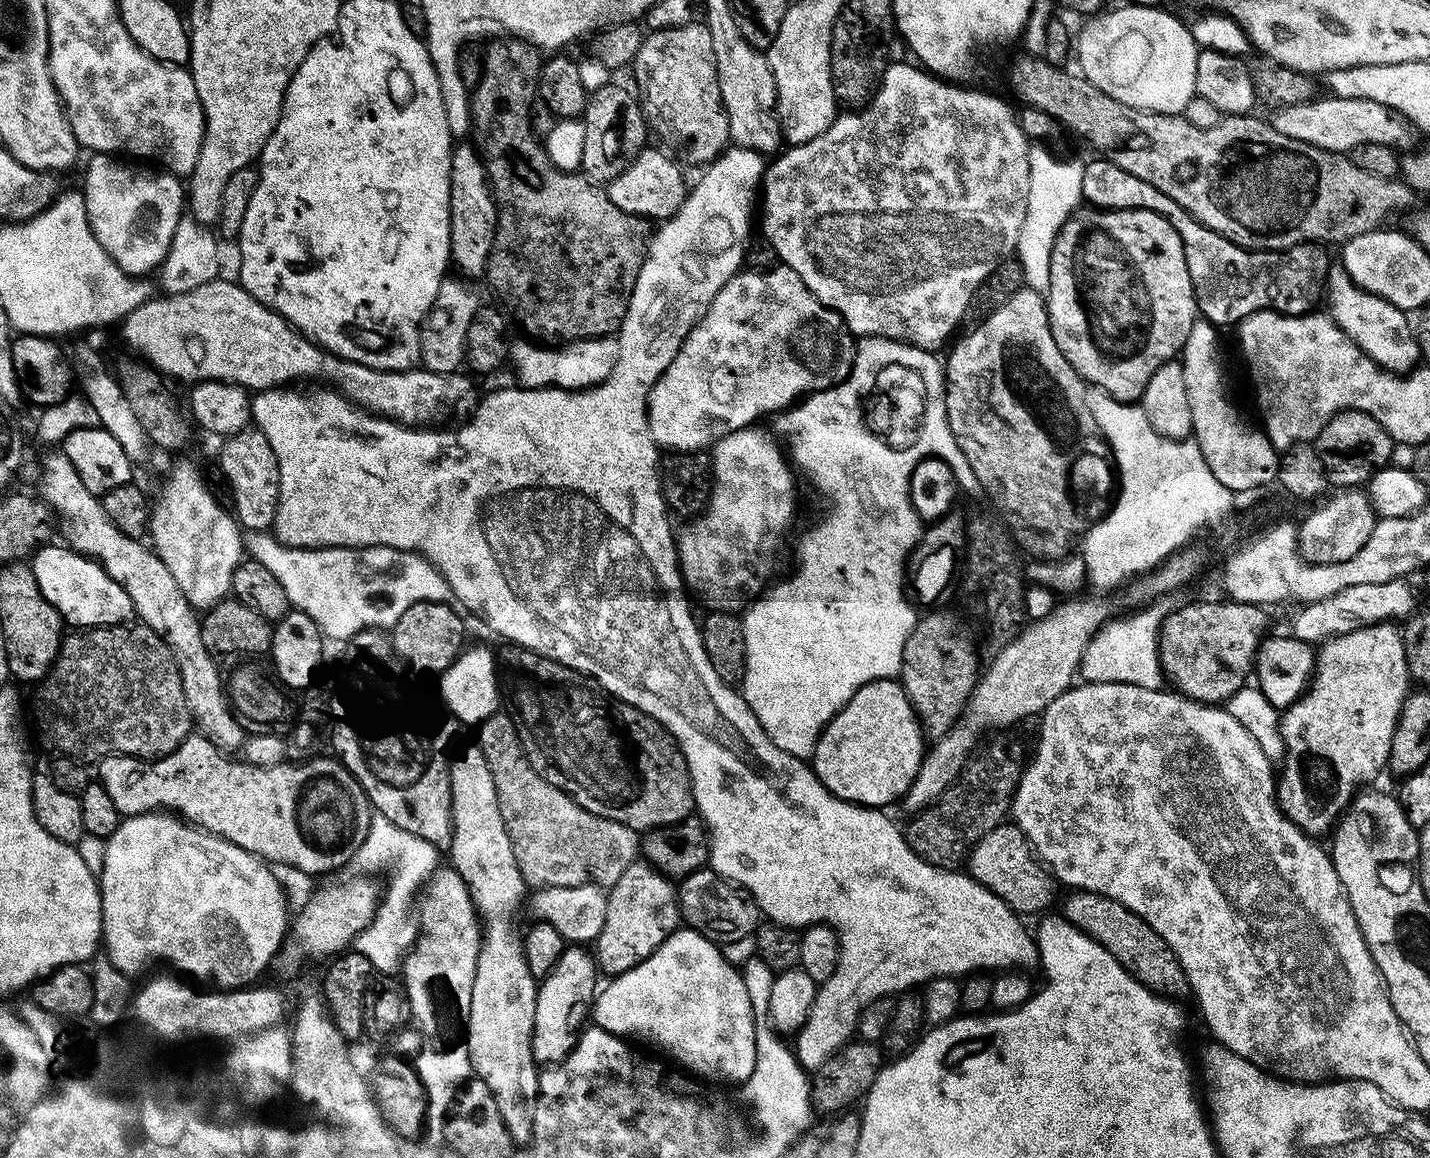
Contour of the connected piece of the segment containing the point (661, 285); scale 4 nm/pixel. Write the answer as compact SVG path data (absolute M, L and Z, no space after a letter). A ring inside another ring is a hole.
M735 146L726 148L707 165L703 171L705 173L697 184L693 188L691 185L680 209L655 229L648 246L648 257L644 259L644 265L638 274L638 282L632 291L630 306L626 310L626 318L622 325L620 357L617 358L611 375L601 384L579 390L555 386L500 388L497 392L490 393L477 406L472 420L458 425L457 428L409 426L400 423L399 420L389 420L386 416L378 416L367 408L361 408L359 404L348 399L339 390L295 392L295 387L281 386L255 393L252 402L252 420L255 427L259 428L262 434L266 434L280 467L280 497L274 525L274 535L277 540L281 540L290 548L369 548L375 544L381 544L418 552L432 561L437 570L446 578L450 590L454 590L459 607L477 612L488 623L490 631L505 636L513 645L528 648L540 656L549 656L574 670L585 672L587 676L597 680L608 691L609 696L617 700L625 700L630 706L650 714L672 734L672 737L676 739L676 745L680 748L680 753L684 756L685 763L688 764L688 773L692 779L692 797L696 799L695 811L708 828L712 871L717 872L722 879L732 881L743 891L757 897L769 921L789 926L828 924L839 936L840 958L837 968L828 981L817 987L816 997L810 1006L808 1021L794 1036L796 1040L794 1051L801 1066L805 1070L815 1070L821 1068L836 1051L853 1039L856 1023L860 1021L862 1010L870 1002L874 1002L874 998L915 989L939 976L963 978L972 973L980 974L985 970L992 970L988 968L1012 970L1017 966L1024 966L1020 964L1035 965L1038 960L1038 949L1033 933L1029 929L1027 932L1020 925L1021 917L1013 912L1011 906L998 894L992 893L986 886L980 885L963 871L935 868L933 864L927 864L921 856L914 855L905 833L901 829L899 832L892 825L891 818L883 816L885 814L883 811L865 808L863 804L852 804L848 800L840 800L837 796L832 796L830 790L822 786L822 782L813 772L811 763L798 759L794 754L786 754L786 750L778 750L778 746L774 746L774 742L766 734L762 722L758 722L754 710L750 710L750 706L744 701L743 695L733 685L724 684L722 678L718 678L718 674L714 671L714 666L710 666L710 658L702 646L697 617L692 617L692 612L688 609L689 593L686 591L684 577L680 574L680 561L676 559L674 528L672 532L672 524L668 521L670 509L664 500L664 491L660 488L662 456L659 456L661 453L658 451L656 439L653 438L652 430L648 425L648 396L651 395L653 386L660 380L660 375L680 353L684 340L700 323L700 317L708 312L710 302L714 302L718 290L722 290L722 286L726 286L726 282L730 282L730 278L741 271L743 264L740 263L744 260L748 231L752 228L752 203L755 200L757 203L765 167L765 157L759 152ZM540 484L574 486L574 488L588 492L596 500L600 500L606 514L614 518L618 524L622 524L624 528L628 528L638 540L638 544L644 548L646 558L654 566L650 576L622 576L622 574L602 572L602 566L612 564L612 560L632 556L636 550L614 550L614 546L608 548L608 544L602 544L600 532L596 526L596 514L582 514L582 518L578 520L568 520L564 526L564 530L568 530L568 540L564 544L556 544L556 534L532 534L530 516L518 516L518 514L508 516L506 514L508 510L504 508L510 506L510 502L502 500L504 494L516 488L540 486Z

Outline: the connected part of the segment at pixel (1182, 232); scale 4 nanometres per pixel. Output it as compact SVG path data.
M1096 158L1100 160L1087 161L1084 164L1082 174L1083 203L1093 208L1113 208L1114 210L1126 210L1127 208L1145 208L1170 222L1174 230L1178 230L1178 238L1182 238L1182 246L1186 254L1186 270L1190 270L1190 282L1194 286L1194 298L1196 299L1196 311L1203 319L1213 326L1220 324L1239 325L1250 314L1255 312L1283 312L1285 316L1302 316L1313 311L1316 303L1321 303L1326 292L1330 260L1328 260L1327 247L1319 243L1296 244L1292 248L1286 248L1278 252L1258 252L1247 248L1240 248L1234 242L1230 242L1221 232L1210 230L1205 224L1199 224L1194 217L1174 198L1166 198L1158 186L1150 182L1142 182L1142 178L1134 178L1134 174L1126 174L1110 158Z

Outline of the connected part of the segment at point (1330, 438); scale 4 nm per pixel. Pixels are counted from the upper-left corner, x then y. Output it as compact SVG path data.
M1349 408L1345 412L1334 414L1334 418L1330 418L1326 426L1322 426L1314 443L1318 458L1322 458L1324 471L1335 483L1337 480L1340 486L1363 485L1374 473L1389 467L1391 460L1388 459L1392 456L1392 448L1394 449L1390 434L1386 434L1386 430L1382 430L1382 426L1378 426L1378 422L1370 418L1370 414Z

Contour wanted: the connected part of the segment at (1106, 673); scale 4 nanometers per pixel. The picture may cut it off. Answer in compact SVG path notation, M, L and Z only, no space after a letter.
M1149 603L1149 608L1133 616L1124 616L1121 620L1109 619L1099 628L1080 659L1078 672L1087 683L1114 682L1143 688L1165 687L1166 677L1160 666L1160 625L1164 623L1166 608L1158 603Z

